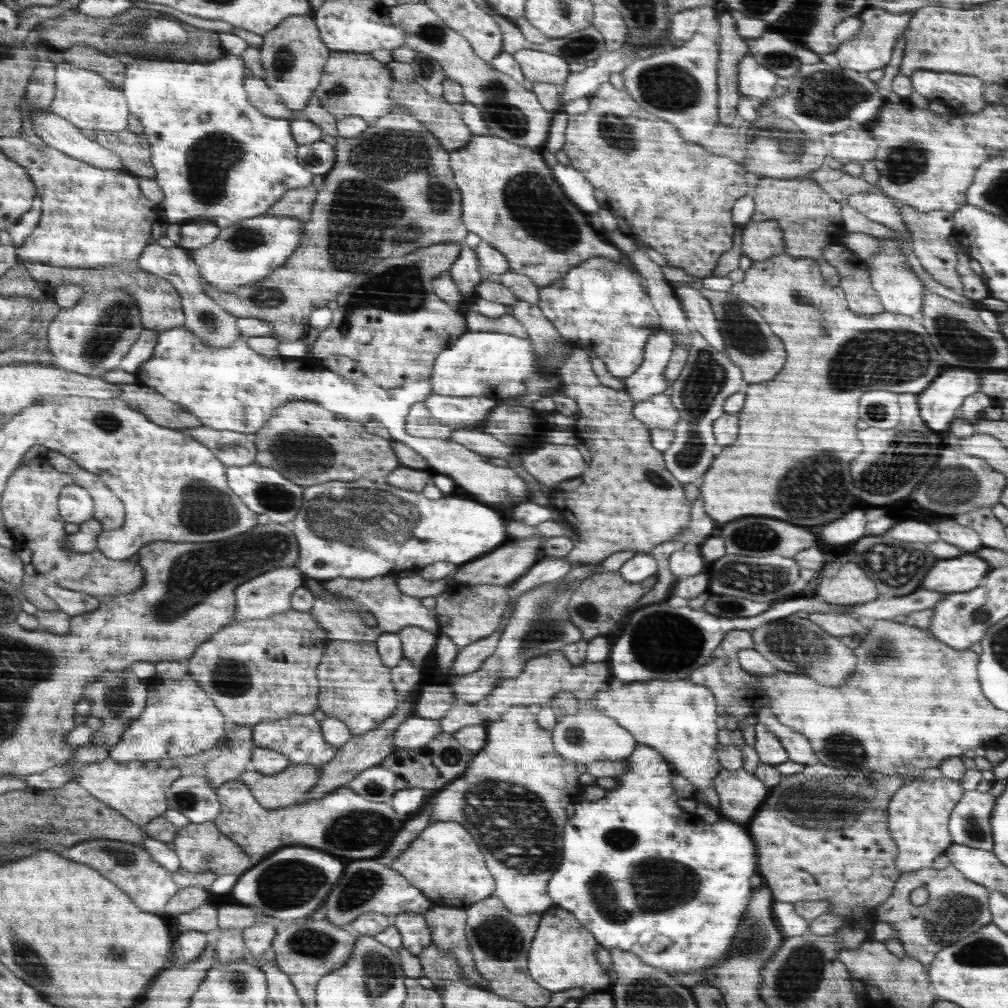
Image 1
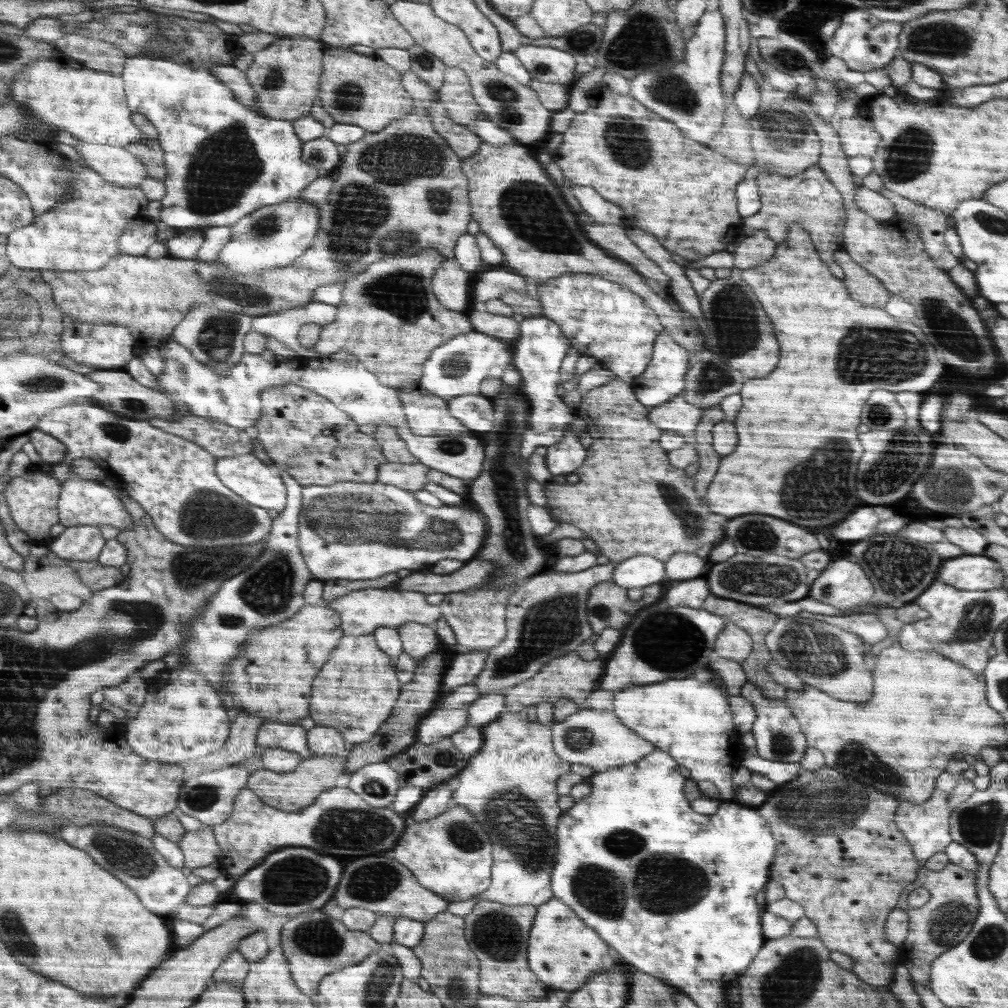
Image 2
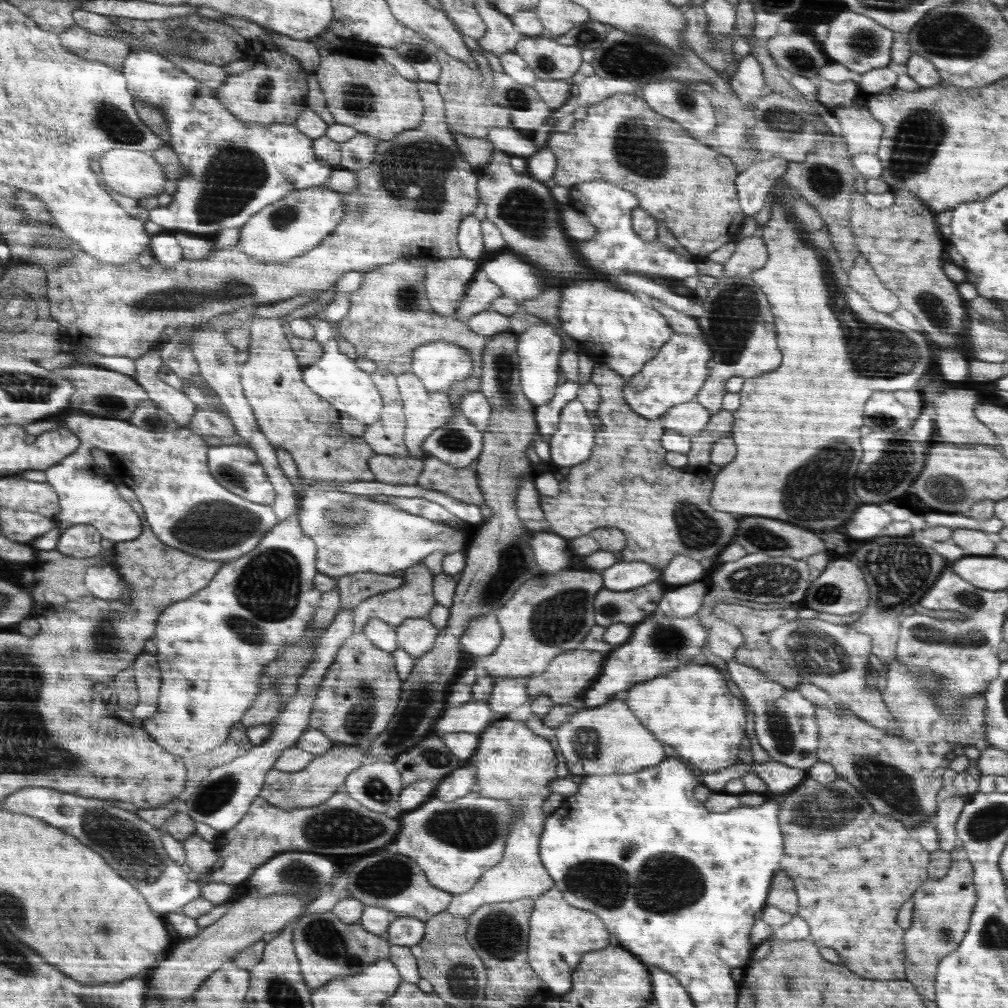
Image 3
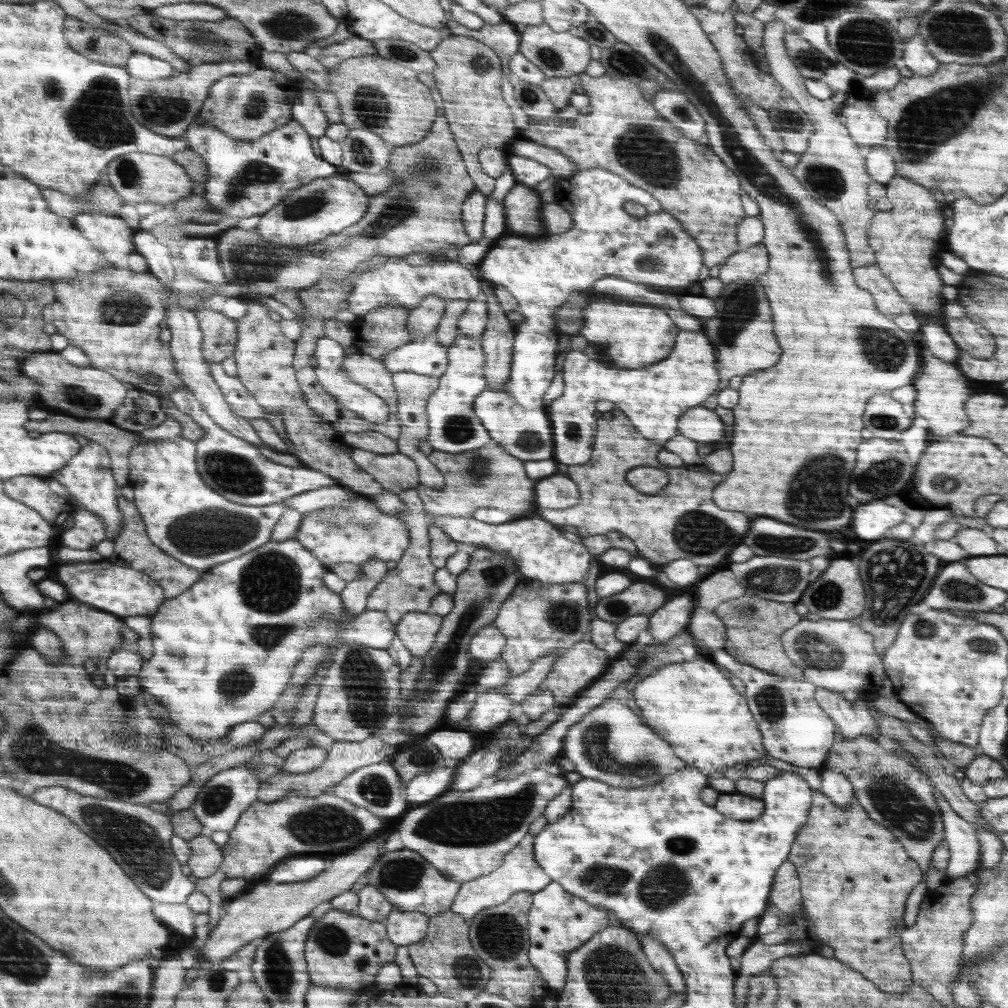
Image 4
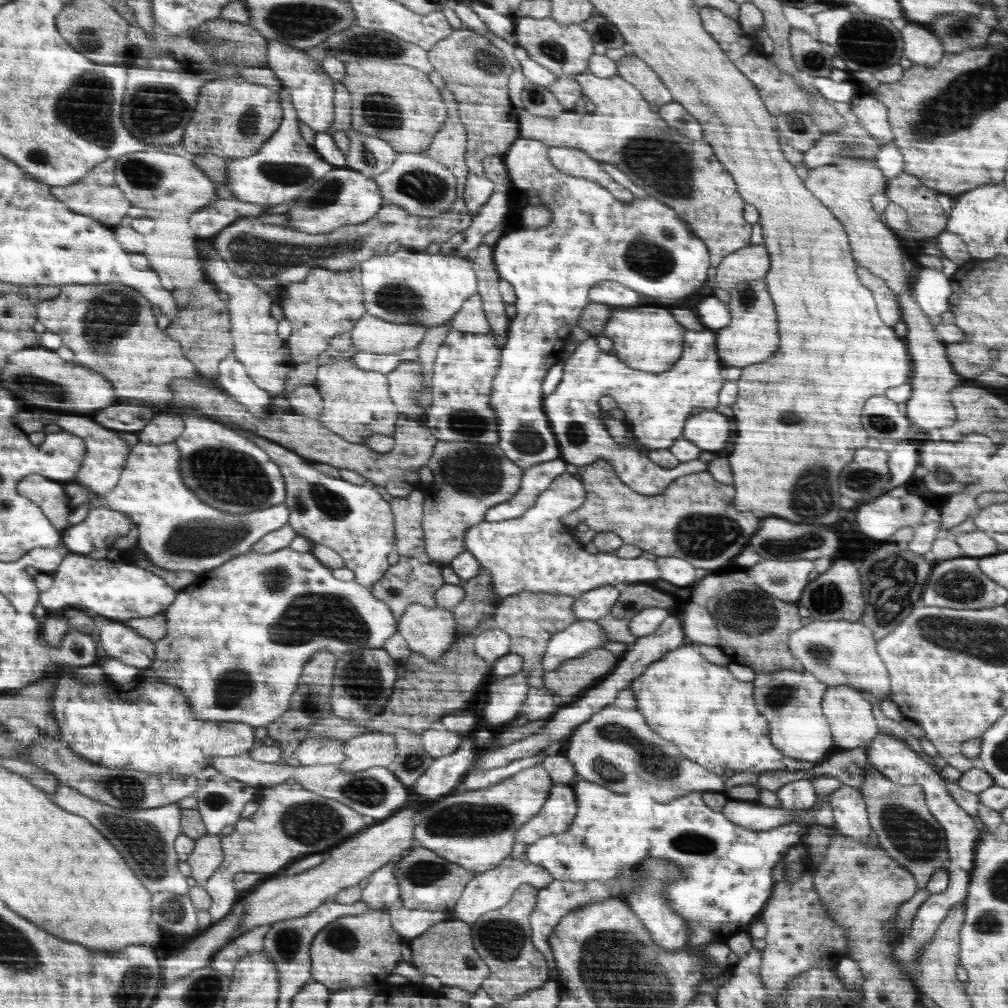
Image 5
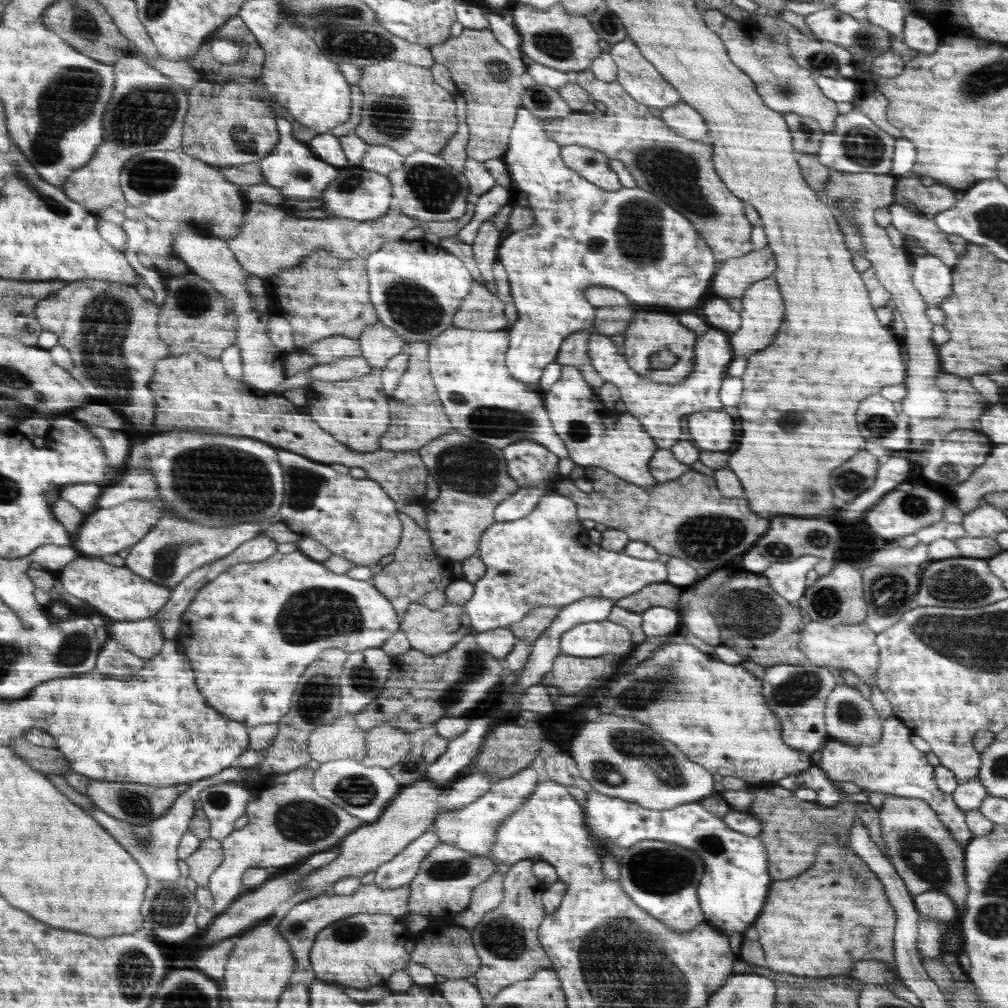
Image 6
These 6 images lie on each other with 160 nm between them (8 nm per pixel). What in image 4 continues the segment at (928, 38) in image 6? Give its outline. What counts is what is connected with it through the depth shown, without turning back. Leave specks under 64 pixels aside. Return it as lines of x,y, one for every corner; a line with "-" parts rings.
918,34
906,39
904,62
914,74
930,76
940,70
940,63
928,52
927,40

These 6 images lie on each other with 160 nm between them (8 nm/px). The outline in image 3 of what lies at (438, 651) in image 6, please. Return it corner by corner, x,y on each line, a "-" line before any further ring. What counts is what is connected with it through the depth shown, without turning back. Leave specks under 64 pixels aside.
427,618
406,619
397,626
397,645
417,658
433,647
436,634
438,630

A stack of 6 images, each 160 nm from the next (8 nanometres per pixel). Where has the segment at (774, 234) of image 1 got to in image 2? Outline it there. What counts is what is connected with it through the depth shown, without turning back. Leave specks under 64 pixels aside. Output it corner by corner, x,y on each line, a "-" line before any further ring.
757,230
750,236
738,239
738,249
733,253
735,268
746,271
768,263
776,254
777,242
765,230

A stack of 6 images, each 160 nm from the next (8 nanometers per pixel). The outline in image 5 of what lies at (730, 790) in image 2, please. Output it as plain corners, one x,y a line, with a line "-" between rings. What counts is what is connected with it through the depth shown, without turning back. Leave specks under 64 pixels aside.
692,646
676,647
672,652
665,652
663,656
664,658
647,666
646,672
632,680
628,687
634,692
636,709
645,715
649,727
658,728
658,732
662,732
666,740
678,744
678,748
686,752
688,760
694,760
696,764
702,764
712,772
720,772
722,768
732,770
732,774
748,773
750,770
750,773
758,776
767,770
796,772
796,770
808,770
817,765
817,763
782,756
780,750
774,748
769,732
769,721
754,706
752,681
740,682
733,677
727,667
708,662

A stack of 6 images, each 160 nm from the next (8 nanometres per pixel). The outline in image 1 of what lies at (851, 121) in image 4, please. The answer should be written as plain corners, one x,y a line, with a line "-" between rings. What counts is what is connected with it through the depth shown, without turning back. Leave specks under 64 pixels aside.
848,130
832,135
834,144
828,157
844,163
864,163
877,156
880,145
870,132
865,130

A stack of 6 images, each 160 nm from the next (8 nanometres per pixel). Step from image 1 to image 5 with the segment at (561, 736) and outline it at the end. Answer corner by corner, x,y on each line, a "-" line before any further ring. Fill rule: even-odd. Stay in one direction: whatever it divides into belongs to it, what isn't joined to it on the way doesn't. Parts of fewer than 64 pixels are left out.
630,688
618,692
613,704
605,706
596,714
577,726
568,737
568,751
566,758
576,769
579,780
594,781
610,788
610,792
618,792
630,788
632,774
640,774
642,784
650,790
650,798
664,804
671,800
681,798
691,792
704,792
704,790
719,790
723,792
722,780
704,770
702,766
686,760
676,744
660,738
652,732
645,720
645,715
636,709
634,692
-
619,707
619,708
618,708
-
668,758
668,764
664,762
-
620,776
620,778
618,778

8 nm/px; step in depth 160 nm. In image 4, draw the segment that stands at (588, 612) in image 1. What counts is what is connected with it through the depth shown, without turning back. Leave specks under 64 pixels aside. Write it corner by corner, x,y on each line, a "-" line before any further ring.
636,580
626,590
600,598
594,608
594,615
596,619
618,624
636,614
650,616
664,604
666,594
662,590
650,586
648,580

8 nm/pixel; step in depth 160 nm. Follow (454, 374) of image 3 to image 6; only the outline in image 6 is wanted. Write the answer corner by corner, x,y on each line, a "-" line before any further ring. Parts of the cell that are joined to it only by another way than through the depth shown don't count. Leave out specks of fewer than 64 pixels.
363,355
342,358
330,364
319,364
307,370
311,380
321,380
322,382
336,382
338,380
348,380
359,376
377,372
365,359

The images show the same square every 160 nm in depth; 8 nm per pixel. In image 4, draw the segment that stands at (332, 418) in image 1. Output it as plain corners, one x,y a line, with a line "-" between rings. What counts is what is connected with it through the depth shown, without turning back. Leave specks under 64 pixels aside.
252,298
245,300
246,314
237,320
237,343
233,352
237,364
237,377
268,414
279,414
284,422
288,440
294,444
294,454
303,467
334,477
342,486
365,497
382,495
380,485
365,469
360,469
350,456
348,445
333,429
330,420
318,416
303,399
293,367
294,342
281,331
281,325
268,315
267,308

